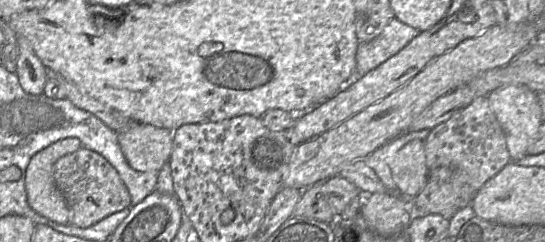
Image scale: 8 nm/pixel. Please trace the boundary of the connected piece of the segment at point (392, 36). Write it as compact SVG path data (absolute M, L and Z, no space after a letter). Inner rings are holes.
M393 18L382 33L368 42L359 42L356 52L356 66L347 84L352 84L372 69L396 55L412 39L419 30Z

